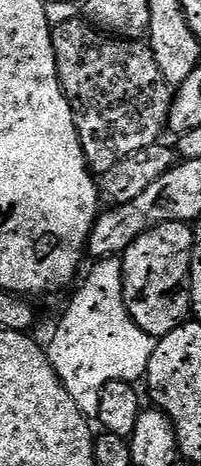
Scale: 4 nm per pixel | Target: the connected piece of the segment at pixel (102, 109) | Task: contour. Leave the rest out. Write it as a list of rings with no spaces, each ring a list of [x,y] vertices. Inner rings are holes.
[[[80,17],[57,24],[51,37],[62,93],[68,99],[81,149],[92,173],[103,175],[126,158],[126,141],[134,145],[134,152],[159,142],[172,97],[147,42],[101,37]],[[98,133],[106,133],[106,137],[98,141]]]

